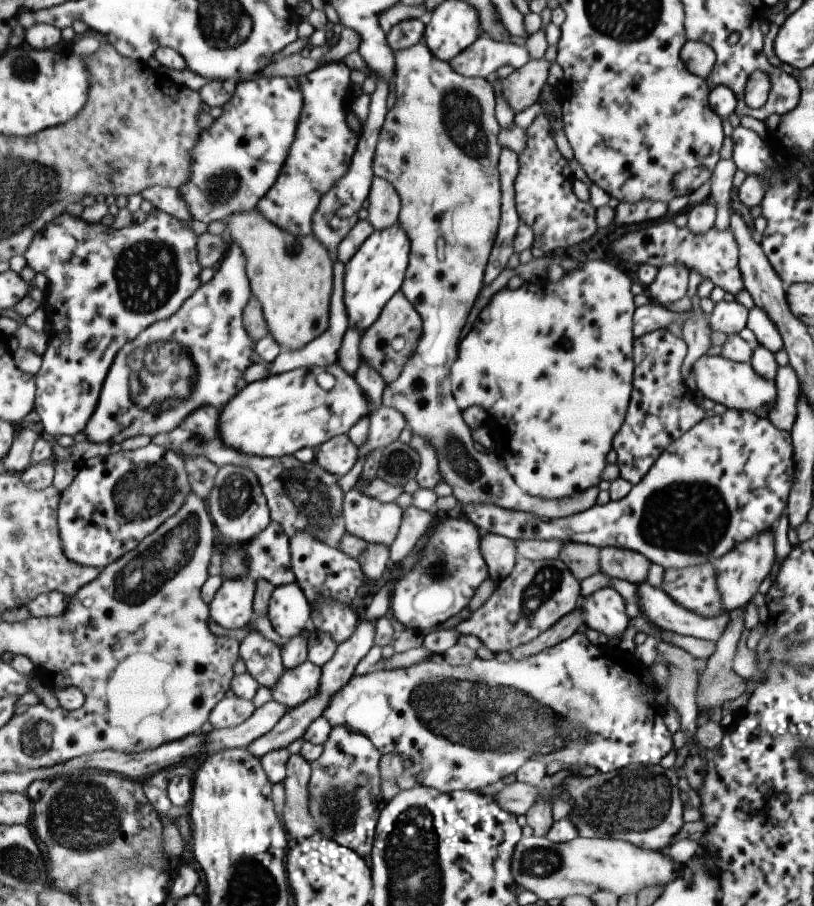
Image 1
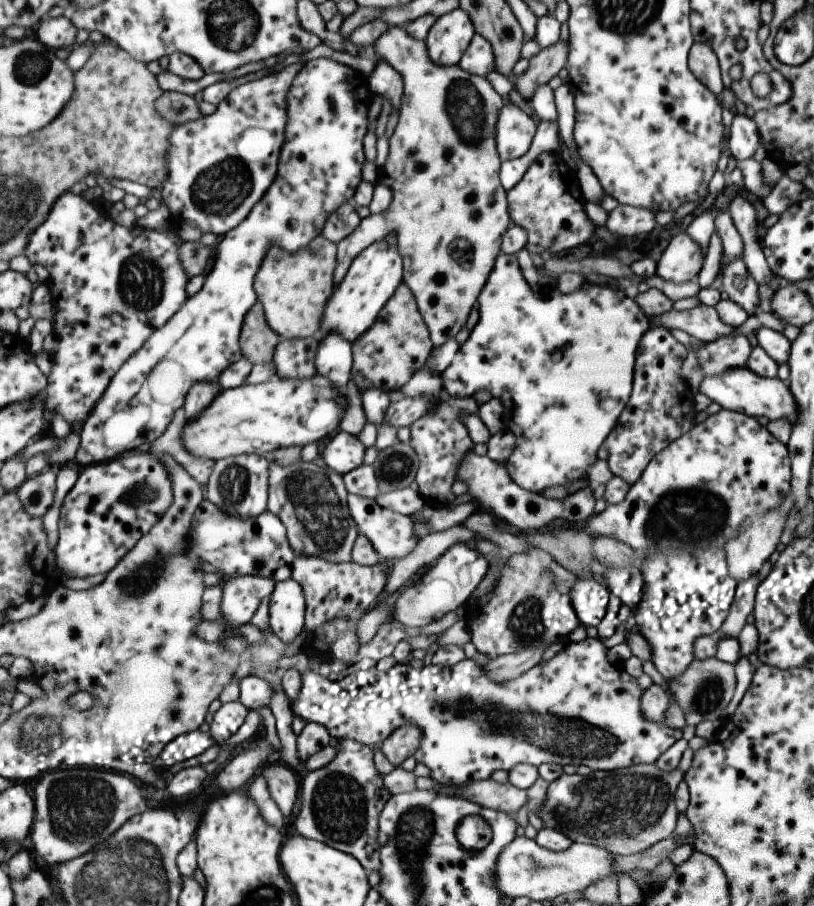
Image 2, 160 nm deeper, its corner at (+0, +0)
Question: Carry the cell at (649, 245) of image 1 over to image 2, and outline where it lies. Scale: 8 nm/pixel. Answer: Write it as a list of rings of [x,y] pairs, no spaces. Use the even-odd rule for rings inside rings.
[[[741,258],[733,259],[730,263],[721,263],[719,271],[722,274],[721,290],[727,293],[728,299],[738,304],[748,315],[758,312],[758,286]]]

